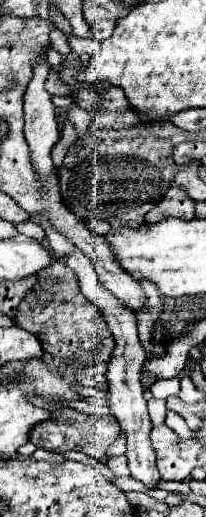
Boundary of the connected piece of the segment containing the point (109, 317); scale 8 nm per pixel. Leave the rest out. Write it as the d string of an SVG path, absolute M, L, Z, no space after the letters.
M35 213L29 217L29 221L37 223L43 227L47 239L49 239L49 247L53 249L55 257L61 259L69 269L75 271L77 279L79 279L79 287L81 287L81 293L99 307L99 311L103 313L107 325L109 325L109 331L113 333L115 337L115 343L117 347L113 349L113 359L109 361L107 365L107 403L109 403L109 411L115 415L115 419L119 421L121 425L121 431L127 435L127 459L129 459L129 469L131 469L131 475L135 479L139 479L149 491L157 489L159 487L159 473L157 473L157 467L155 467L155 453L153 453L153 447L151 447L151 441L149 441L149 433L153 429L151 421L149 421L149 413L147 413L147 401L143 397L143 383L141 383L141 365L143 361L147 359L145 357L145 351L139 343L139 337L137 337L137 321L133 317L133 313L129 313L129 309L125 309L125 305L121 305L121 301L117 301L117 297L113 297L113 293L109 293L99 281L97 281L97 273L95 273L95 267L93 263L89 261L89 257L85 257L85 253L81 253L63 233L59 233L57 229L53 229L53 223L49 221L47 213Z

